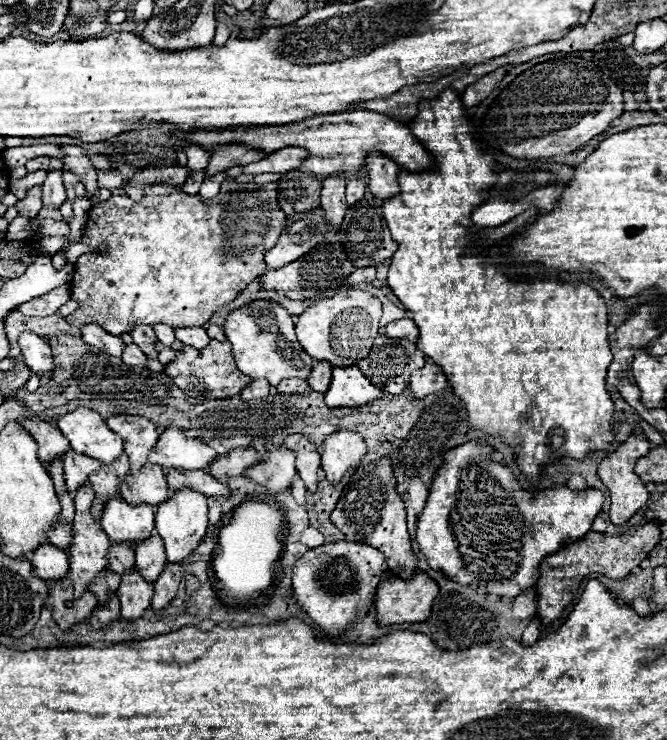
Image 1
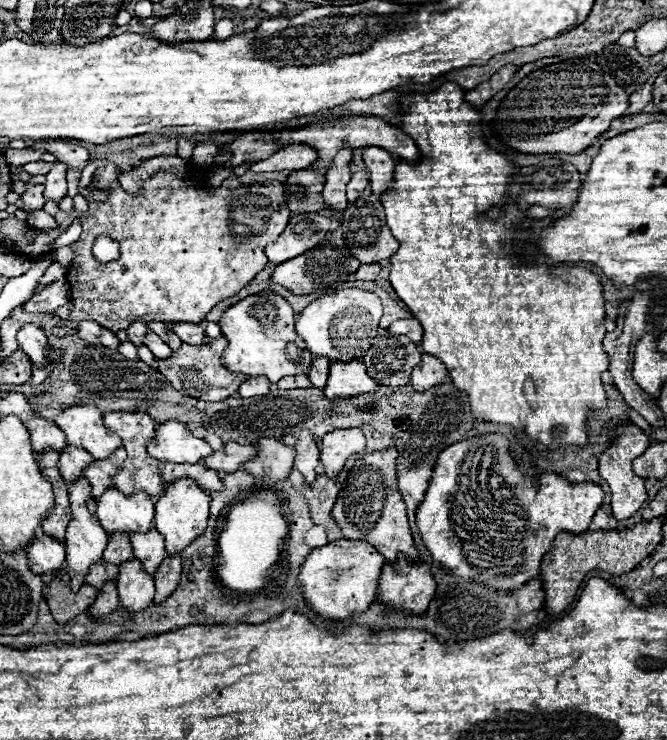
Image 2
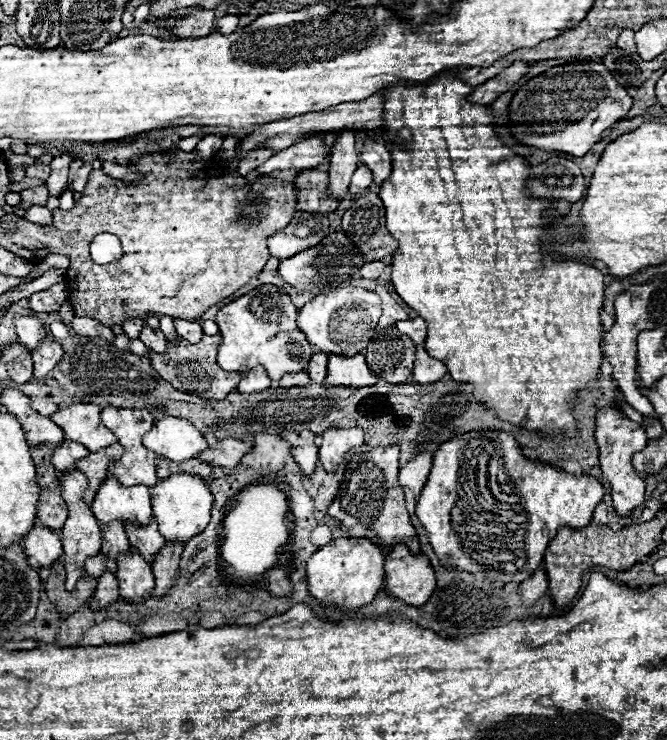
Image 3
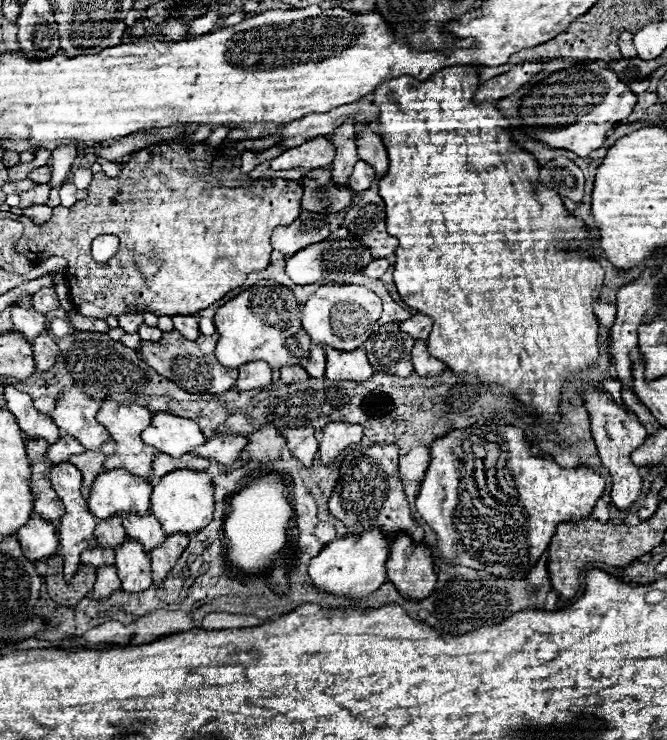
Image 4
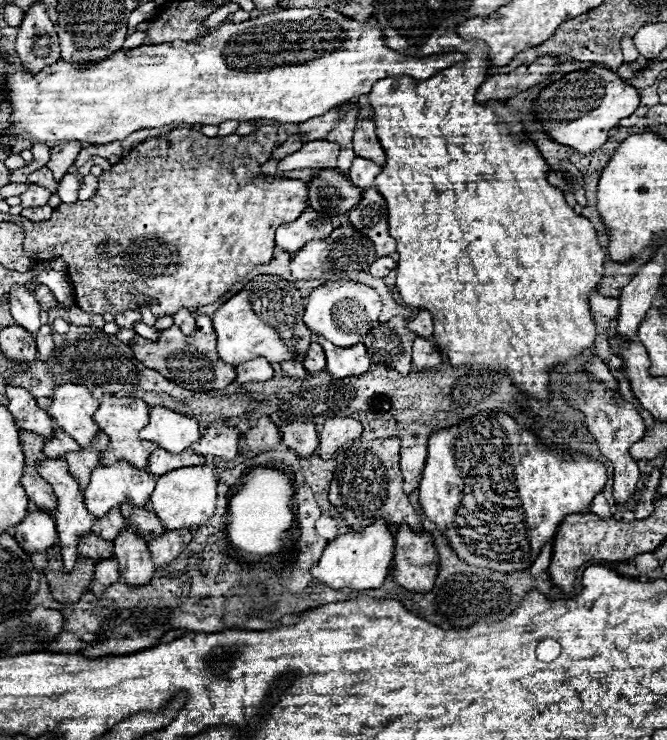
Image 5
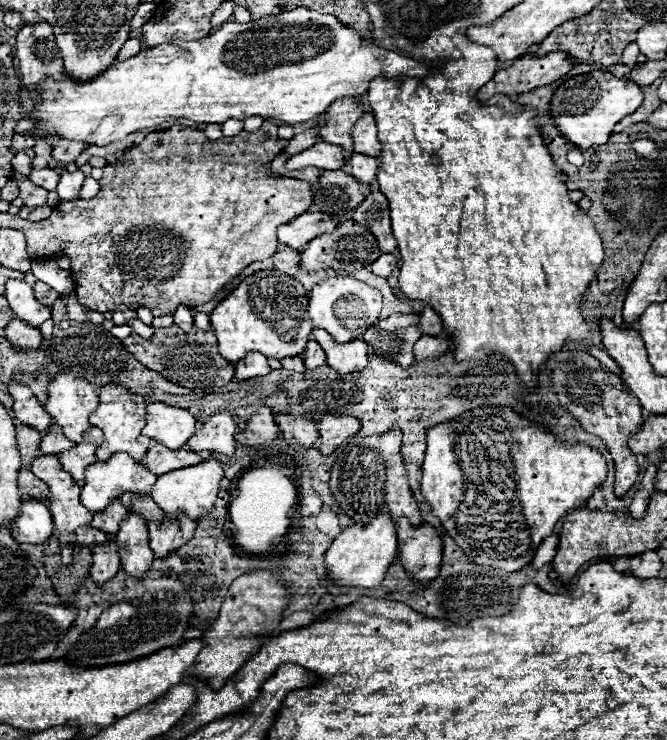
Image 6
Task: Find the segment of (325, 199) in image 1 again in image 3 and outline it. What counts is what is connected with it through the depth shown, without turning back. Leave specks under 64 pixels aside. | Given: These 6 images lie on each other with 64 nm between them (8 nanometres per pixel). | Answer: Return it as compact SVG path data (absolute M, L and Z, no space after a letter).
M344 128L340 130L340 138L332 146L332 154L330 154L328 190L334 198L344 200L348 196L348 184L356 166L358 166L358 152L354 144L354 132L350 128Z

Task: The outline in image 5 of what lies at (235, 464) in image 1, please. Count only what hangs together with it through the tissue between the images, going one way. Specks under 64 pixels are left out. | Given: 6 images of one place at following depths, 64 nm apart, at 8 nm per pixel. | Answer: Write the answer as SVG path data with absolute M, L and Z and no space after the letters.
M220 420L202 428L200 440L196 440L190 448L202 456L234 460L238 454L238 438L240 438L238 428L230 426L226 420Z

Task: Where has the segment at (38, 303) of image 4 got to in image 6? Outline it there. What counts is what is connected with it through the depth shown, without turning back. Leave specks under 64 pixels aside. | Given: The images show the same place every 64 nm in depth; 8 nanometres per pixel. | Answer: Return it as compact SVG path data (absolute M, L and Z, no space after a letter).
M36 282L34 284L34 296L36 296L36 300L40 302L40 304L44 304L44 306L52 306L54 302L56 302L56 298L58 298L58 292L54 290L54 288L50 288L48 284L44 284L44 282Z

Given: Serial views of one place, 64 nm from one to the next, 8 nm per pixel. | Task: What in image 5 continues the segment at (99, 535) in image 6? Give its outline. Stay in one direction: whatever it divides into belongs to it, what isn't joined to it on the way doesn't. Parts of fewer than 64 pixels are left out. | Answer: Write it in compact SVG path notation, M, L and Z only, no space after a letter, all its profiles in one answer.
M94 532L82 536L80 538L80 544L78 544L78 552L84 554L84 556L90 556L92 560L110 558L112 556L112 548L114 548L114 542L104 540L104 538L96 536Z

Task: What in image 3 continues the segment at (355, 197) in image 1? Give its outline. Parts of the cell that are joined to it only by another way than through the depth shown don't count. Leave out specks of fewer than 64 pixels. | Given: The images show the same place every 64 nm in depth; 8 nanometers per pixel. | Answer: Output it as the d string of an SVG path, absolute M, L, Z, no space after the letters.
M360 164L352 176L352 182L350 182L350 196L358 196L362 192L366 192L370 186L372 186L372 172L370 168L366 168L364 164Z

